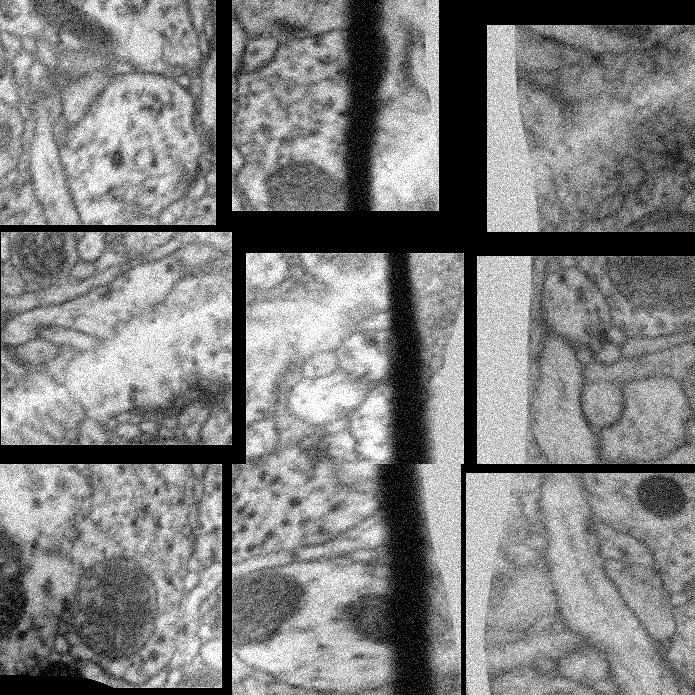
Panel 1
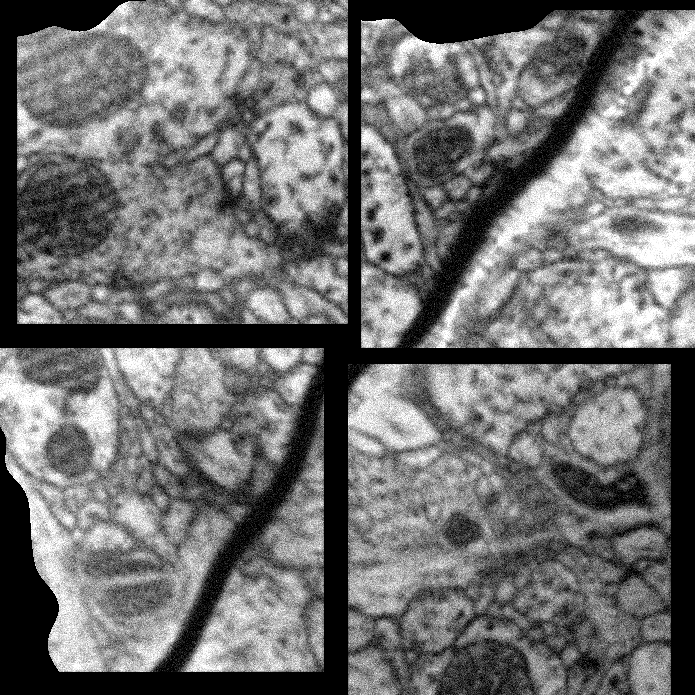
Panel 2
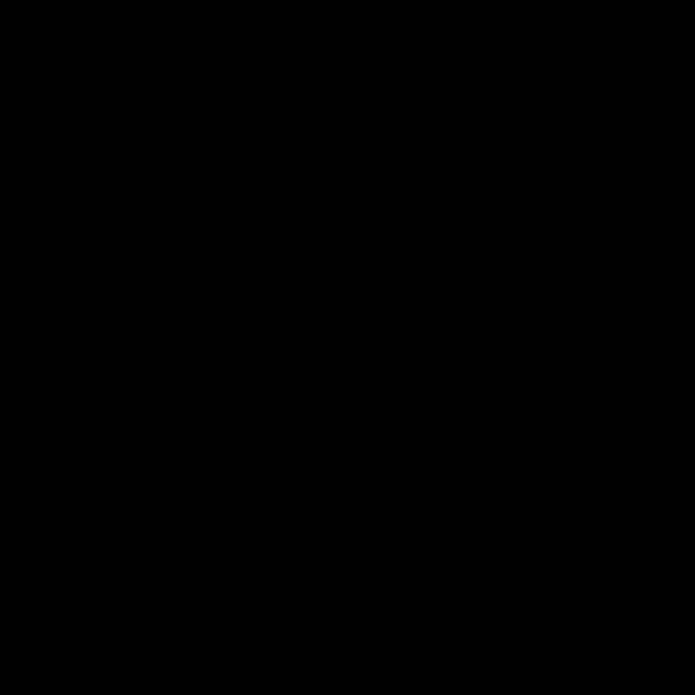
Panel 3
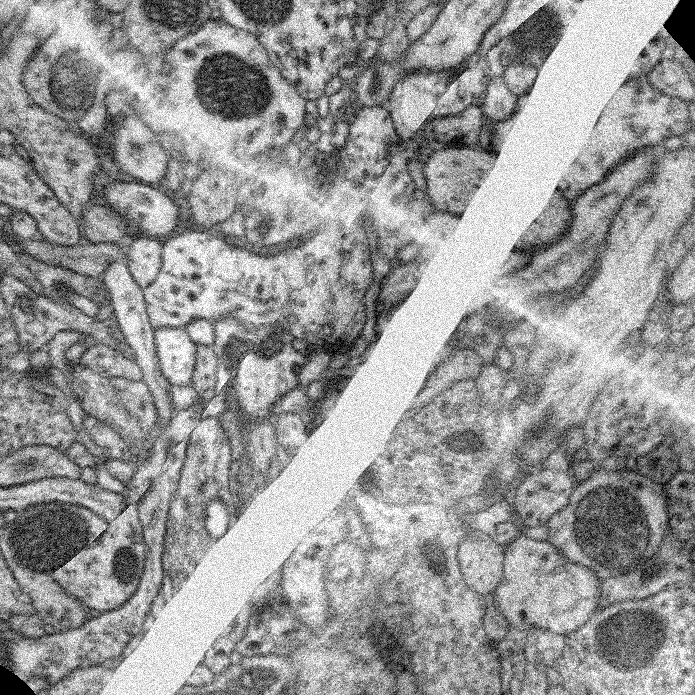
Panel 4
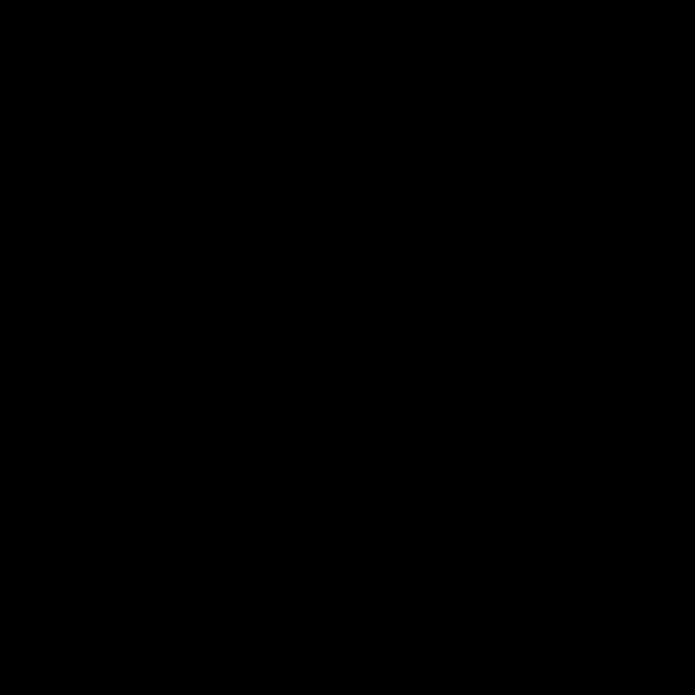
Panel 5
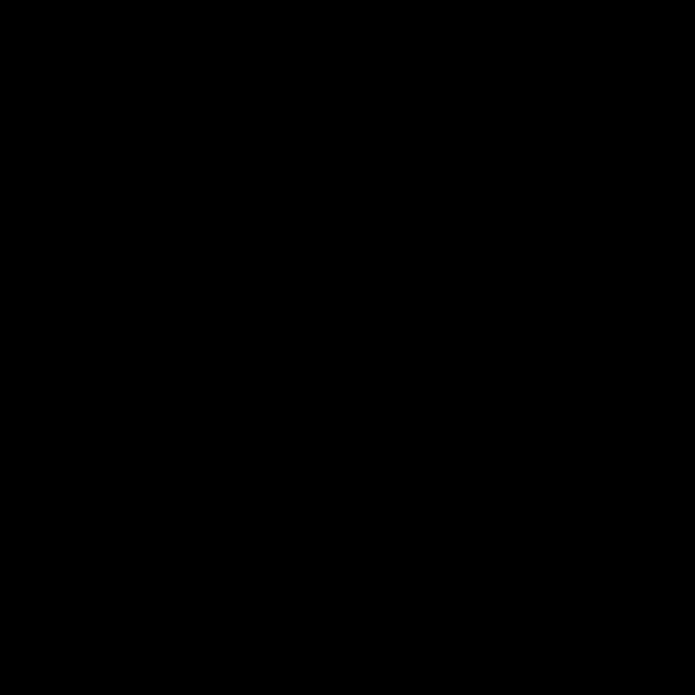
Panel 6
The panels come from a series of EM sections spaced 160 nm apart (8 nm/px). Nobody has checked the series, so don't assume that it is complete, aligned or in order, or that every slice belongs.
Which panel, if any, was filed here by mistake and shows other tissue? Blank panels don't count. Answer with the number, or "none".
none

